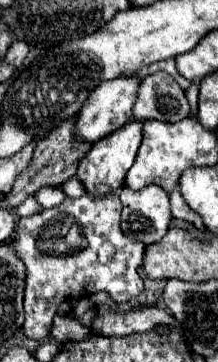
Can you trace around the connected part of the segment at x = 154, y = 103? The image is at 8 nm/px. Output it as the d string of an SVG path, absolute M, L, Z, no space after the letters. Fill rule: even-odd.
M156 72L142 80L138 100L134 104L136 120L180 122L186 116L190 116L188 100L170 74Z

